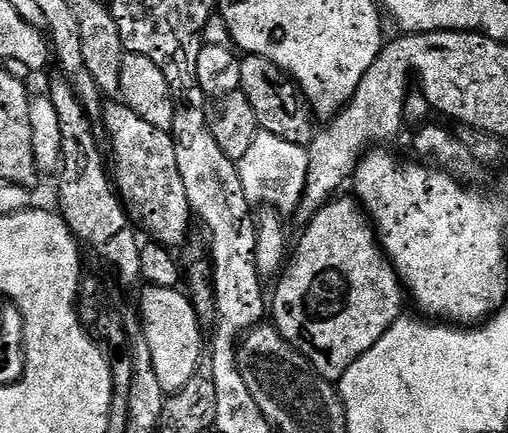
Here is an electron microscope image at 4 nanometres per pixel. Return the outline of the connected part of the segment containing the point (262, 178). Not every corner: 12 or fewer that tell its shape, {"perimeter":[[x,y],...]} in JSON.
{"perimeter":[[259,130],[237,163],[251,204],[297,212],[307,148]]}

